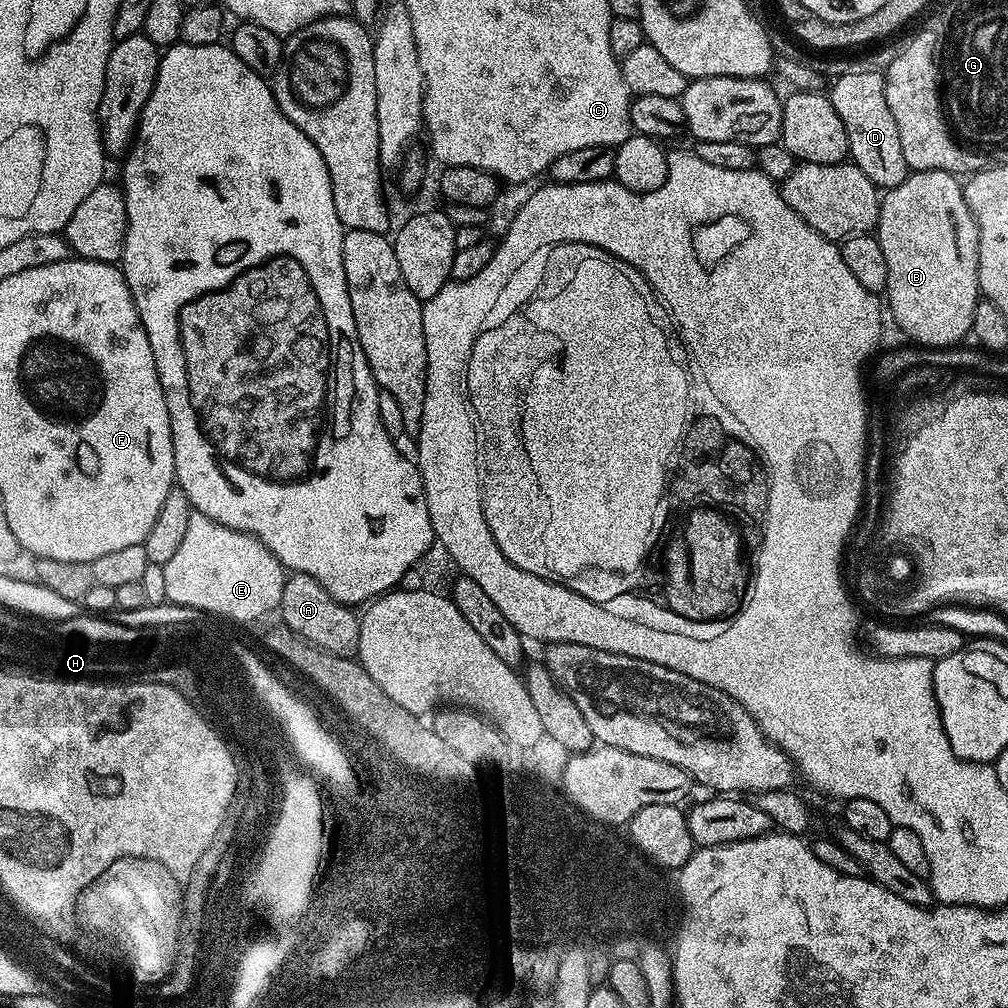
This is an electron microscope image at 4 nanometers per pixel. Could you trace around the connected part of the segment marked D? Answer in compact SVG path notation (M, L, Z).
M879 71L877 72L844 72L832 84L832 92L830 91L830 99L834 110L838 110L838 118L842 118L842 126L846 126L846 138L848 139L848 154L851 163L858 166L858 170L862 170L862 174L866 174L866 178L870 178L870 182L876 184L877 189L887 190L898 186L910 174L908 163L906 162L906 154L902 154L902 142L898 138L898 125L894 123L894 114L890 114L890 105L886 102L886 90L884 89L884 77Z

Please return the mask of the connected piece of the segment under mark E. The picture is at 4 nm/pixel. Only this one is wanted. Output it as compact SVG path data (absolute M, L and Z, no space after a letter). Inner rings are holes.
M193 511L190 527L178 545L174 558L164 565L166 574L167 603L181 604L186 607L199 608L215 617L221 617L229 622L236 620L256 620L267 612L275 613L280 607L282 590L286 579L286 569L280 560L261 540L248 532L239 532L233 528L222 526L208 516Z

